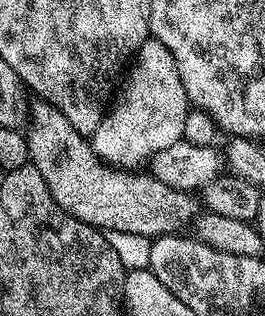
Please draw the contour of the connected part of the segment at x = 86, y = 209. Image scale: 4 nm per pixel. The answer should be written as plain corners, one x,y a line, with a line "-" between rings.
33,101
30,106
32,131
27,131
28,156
31,165
42,172
50,196
68,214
101,231
117,230
136,238
155,240
176,236
193,225
201,213
195,193
170,188
155,176
144,172
127,172
103,164
92,151
92,143
48,102

